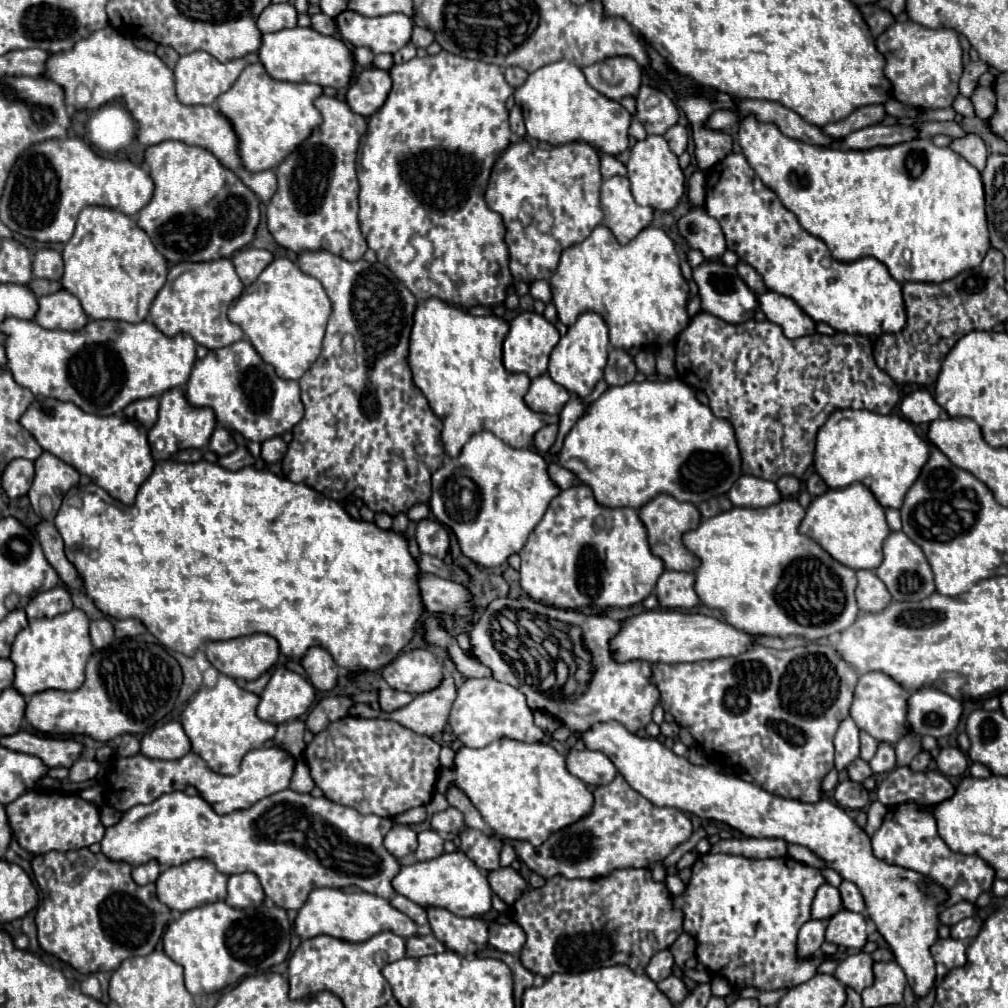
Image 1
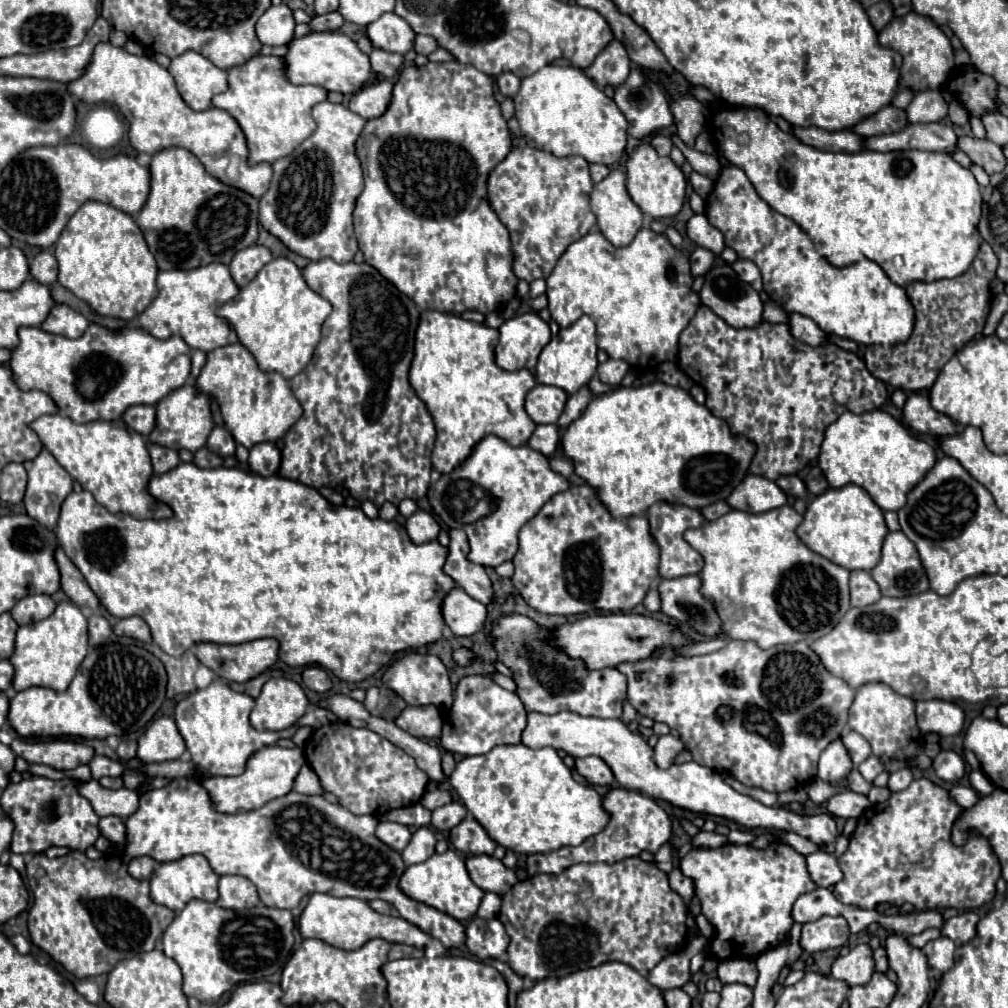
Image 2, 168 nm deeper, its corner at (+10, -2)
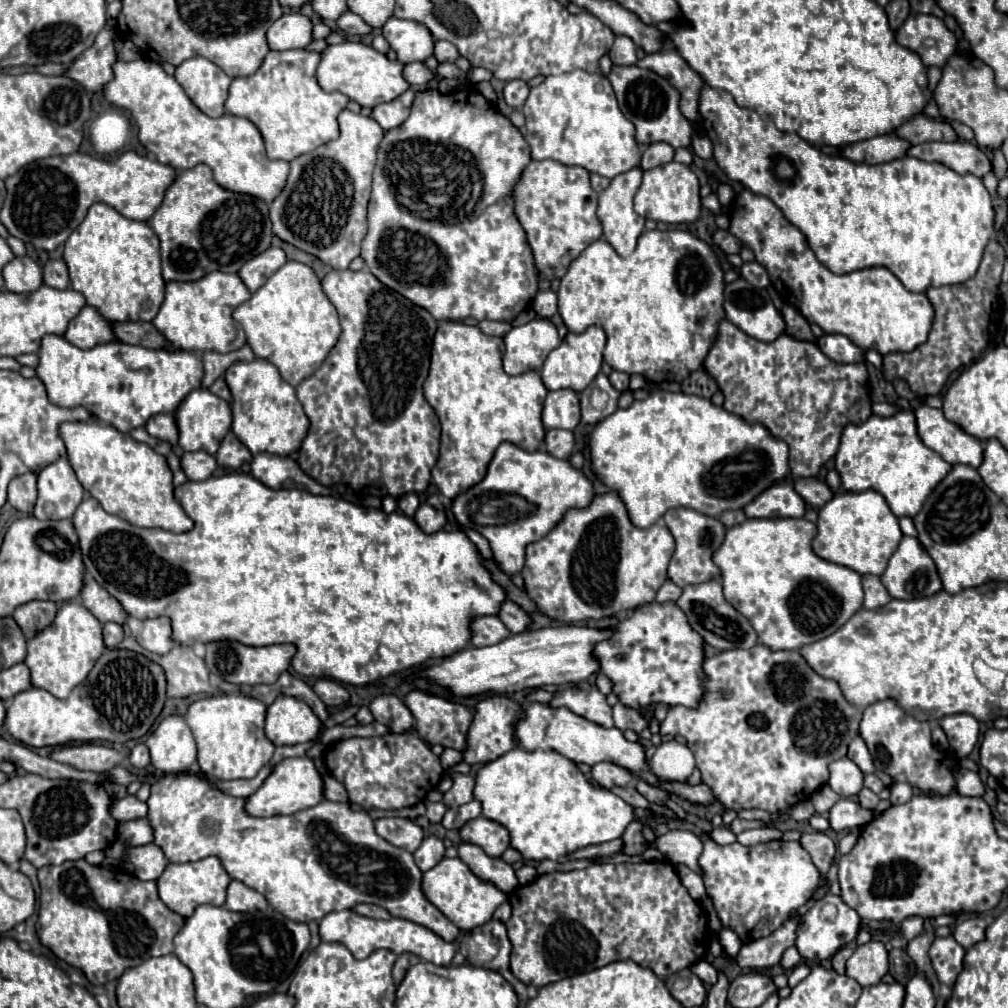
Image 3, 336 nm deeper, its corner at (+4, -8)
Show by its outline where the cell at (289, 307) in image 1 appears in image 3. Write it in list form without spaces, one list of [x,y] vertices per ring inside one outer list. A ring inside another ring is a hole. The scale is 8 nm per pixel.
[[[292,260],[272,274],[248,302],[234,310],[234,320],[242,324],[254,354],[272,362],[292,386],[298,386],[320,368],[342,332],[338,312],[326,298],[320,278],[310,266]]]

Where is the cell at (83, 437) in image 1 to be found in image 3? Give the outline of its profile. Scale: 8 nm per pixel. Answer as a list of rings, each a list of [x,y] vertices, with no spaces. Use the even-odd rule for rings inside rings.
[[[98,420],[66,422],[60,426],[60,436],[80,484],[108,514],[116,514],[140,528],[160,528],[176,534],[194,528],[194,522],[174,498],[172,472],[166,458],[154,452],[148,444],[134,442],[128,434]]]

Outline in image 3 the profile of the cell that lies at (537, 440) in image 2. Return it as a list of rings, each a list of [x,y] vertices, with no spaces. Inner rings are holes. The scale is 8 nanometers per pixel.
[[[548,430],[544,446],[556,458],[570,458],[574,448],[574,434],[570,430]]]

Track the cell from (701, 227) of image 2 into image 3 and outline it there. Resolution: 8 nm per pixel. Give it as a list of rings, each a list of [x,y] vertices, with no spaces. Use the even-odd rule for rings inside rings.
[[[718,230],[716,234],[714,234],[714,242],[720,246],[720,250],[722,252],[726,252],[726,254],[738,254],[740,250],[742,250],[742,242],[736,238],[736,236],[732,236],[730,232],[726,232],[726,230]]]

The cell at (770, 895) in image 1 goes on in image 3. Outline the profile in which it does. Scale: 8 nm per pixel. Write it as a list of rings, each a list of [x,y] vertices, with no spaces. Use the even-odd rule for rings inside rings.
[[[714,840],[704,842],[700,856],[704,868],[706,892],[726,928],[732,928],[742,942],[750,942],[772,934],[790,914],[804,906],[820,882],[820,872],[810,854],[800,842],[772,840],[756,846],[742,846],[740,842],[720,846]]]

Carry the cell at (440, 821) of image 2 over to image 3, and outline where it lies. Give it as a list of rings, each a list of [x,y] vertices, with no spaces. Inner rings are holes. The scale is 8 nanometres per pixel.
[[[472,800],[458,808],[448,808],[448,812],[442,818],[442,824],[448,830],[460,830],[468,820],[474,820],[480,814],[482,814],[482,804],[478,800]]]

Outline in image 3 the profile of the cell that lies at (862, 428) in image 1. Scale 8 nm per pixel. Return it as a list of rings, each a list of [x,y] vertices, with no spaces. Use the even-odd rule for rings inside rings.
[[[916,398],[910,402],[908,410],[900,410],[894,416],[884,418],[872,414],[864,424],[848,424],[842,432],[842,442],[836,454],[836,470],[842,478],[842,488],[850,492],[880,492],[898,518],[916,516],[922,510],[926,496],[934,490],[934,484],[938,484],[952,468],[942,456],[918,440],[914,410],[920,404],[922,400]]]

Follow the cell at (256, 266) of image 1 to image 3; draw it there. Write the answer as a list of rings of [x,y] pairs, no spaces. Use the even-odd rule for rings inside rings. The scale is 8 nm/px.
[[[268,248],[266,252],[254,256],[240,268],[240,278],[250,292],[256,292],[280,266],[286,264],[286,254],[282,248]]]

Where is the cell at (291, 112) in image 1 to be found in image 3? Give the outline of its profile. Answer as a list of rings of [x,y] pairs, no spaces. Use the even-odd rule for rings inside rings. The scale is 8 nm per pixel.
[[[270,50],[256,74],[232,80],[226,112],[252,120],[266,142],[270,160],[294,160],[338,138],[338,114],[350,102],[340,92],[324,92],[316,80],[320,52]]]

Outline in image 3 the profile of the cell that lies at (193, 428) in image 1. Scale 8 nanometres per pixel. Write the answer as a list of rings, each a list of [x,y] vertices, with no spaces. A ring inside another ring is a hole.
[[[198,388],[198,390],[190,392],[186,396],[186,400],[180,404],[180,408],[176,410],[176,422],[178,422],[178,430],[180,430],[180,448],[182,450],[186,450],[186,452],[204,450],[214,456],[220,448],[222,438],[226,436],[226,432],[232,426],[232,408],[230,408],[230,402],[226,402],[224,398],[212,394],[206,388]]]

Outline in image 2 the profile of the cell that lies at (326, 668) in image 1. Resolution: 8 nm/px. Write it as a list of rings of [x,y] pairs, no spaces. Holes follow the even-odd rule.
[[[308,666],[308,668],[304,668],[304,672],[302,672],[302,684],[308,690],[318,692],[318,694],[324,694],[324,692],[328,692],[332,688],[332,682],[330,682],[326,670],[320,668],[320,666]]]

